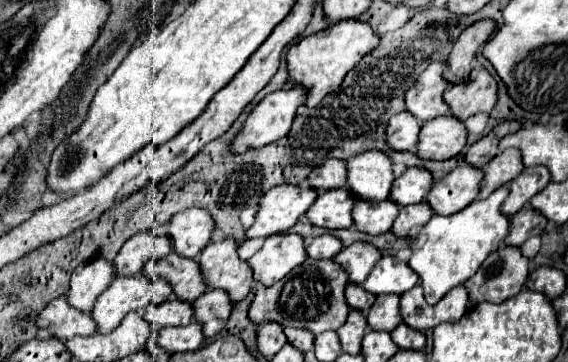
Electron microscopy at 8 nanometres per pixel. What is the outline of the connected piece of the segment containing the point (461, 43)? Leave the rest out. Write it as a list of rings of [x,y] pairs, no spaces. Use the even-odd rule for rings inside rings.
[[[491,20],[475,22],[463,30],[463,34],[457,38],[447,58],[447,68],[443,72],[443,78],[447,78],[447,82],[459,84],[469,76],[471,62],[475,60],[477,50],[487,42],[487,38],[491,38],[493,30],[495,30],[495,24]]]

